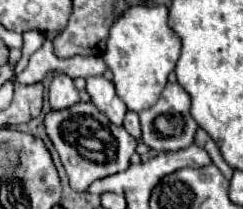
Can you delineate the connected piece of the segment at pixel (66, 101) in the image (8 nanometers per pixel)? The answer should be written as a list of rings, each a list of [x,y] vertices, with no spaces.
[[[57,75],[49,87],[51,109],[69,109],[79,103],[79,91],[73,85],[73,79],[67,75]]]

